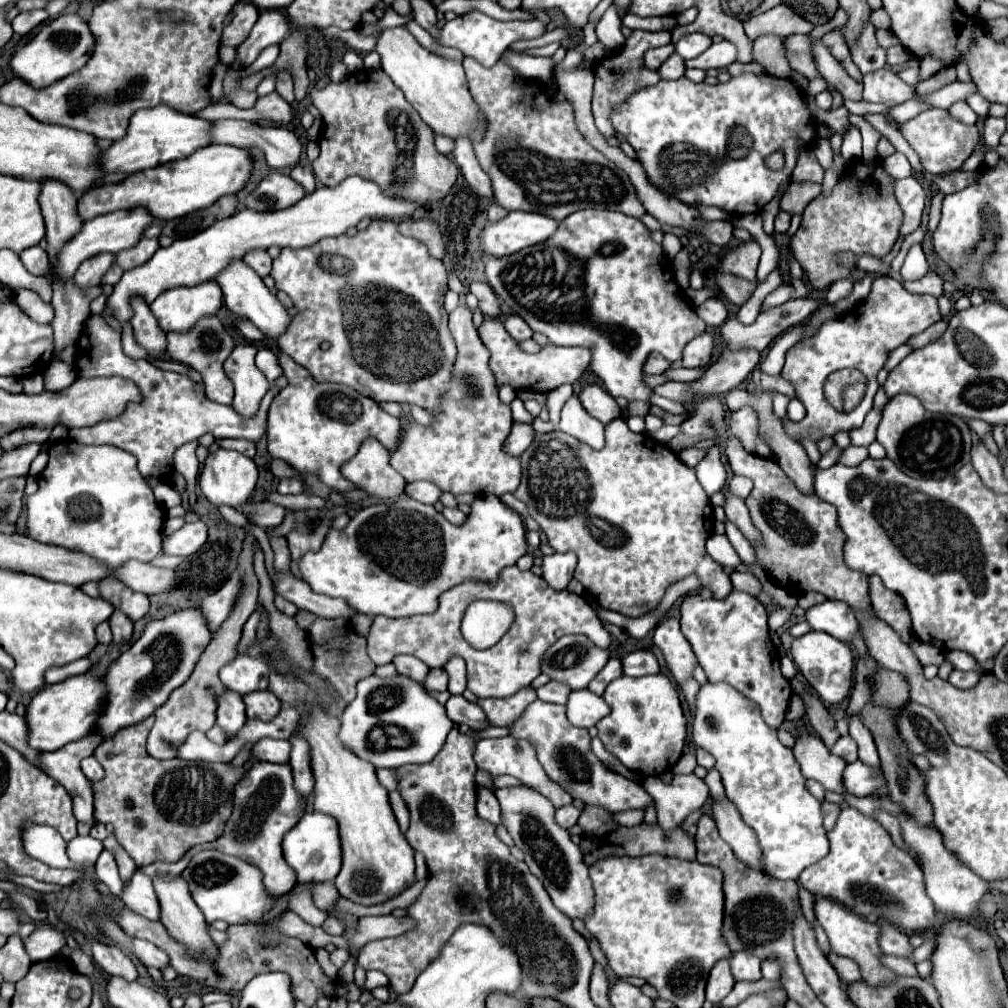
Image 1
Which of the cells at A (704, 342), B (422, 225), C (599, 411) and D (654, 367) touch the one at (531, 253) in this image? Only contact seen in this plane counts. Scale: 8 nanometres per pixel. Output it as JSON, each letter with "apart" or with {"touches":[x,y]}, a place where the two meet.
{"A":{"touches":[689,341]},"B":"apart","C":{"touches":[606,390]},"D":{"touches":[659,354]}}

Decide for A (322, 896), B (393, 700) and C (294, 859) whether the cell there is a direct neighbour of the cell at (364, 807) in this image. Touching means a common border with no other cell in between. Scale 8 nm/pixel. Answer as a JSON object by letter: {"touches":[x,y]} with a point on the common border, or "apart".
{"A":{"touches":[337,889]},"B":{"touches":[350,748]},"C":{"touches":[339,838]}}

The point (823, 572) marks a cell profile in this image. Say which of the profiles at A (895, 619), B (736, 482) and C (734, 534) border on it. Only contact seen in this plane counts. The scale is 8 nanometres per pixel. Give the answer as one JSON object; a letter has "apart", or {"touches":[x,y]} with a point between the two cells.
{"A":{"touches":[868,592]},"B":{"touches":[750,479]},"C":{"touches":[756,556]}}

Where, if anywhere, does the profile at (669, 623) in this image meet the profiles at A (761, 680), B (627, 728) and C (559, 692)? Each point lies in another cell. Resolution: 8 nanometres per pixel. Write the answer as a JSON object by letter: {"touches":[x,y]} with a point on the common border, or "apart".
{"A":{"touches":[687,641]},"B":{"touches":[673,681]},"C":"apart"}

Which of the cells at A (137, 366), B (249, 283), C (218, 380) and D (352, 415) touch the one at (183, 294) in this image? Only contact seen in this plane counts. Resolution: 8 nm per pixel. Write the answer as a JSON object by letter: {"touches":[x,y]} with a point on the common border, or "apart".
{"A":"apart","B":{"touches":[220,289]},"C":{"touches":[191,327]},"D":"apart"}

